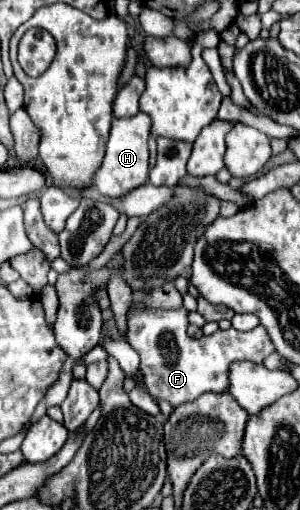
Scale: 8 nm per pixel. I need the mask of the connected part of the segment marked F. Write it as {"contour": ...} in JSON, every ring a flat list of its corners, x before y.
{"contour":[[185,308,135,310,129,312,127,316,129,322,127,340,131,348,137,354,141,354,141,374,145,386,155,400,165,400,173,408,185,402,193,402,205,392,229,392,229,368,233,362,247,360,253,364,263,364,263,360,275,352,275,346,261,324,249,332,229,328,217,330,211,336,189,338,188,313]]}

